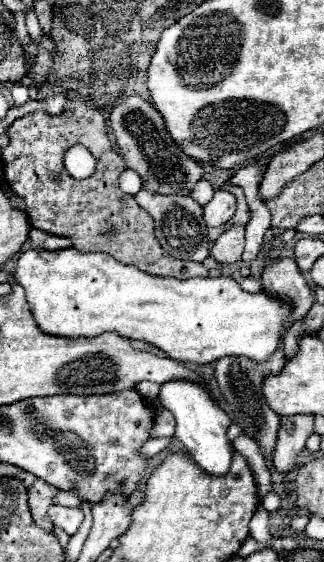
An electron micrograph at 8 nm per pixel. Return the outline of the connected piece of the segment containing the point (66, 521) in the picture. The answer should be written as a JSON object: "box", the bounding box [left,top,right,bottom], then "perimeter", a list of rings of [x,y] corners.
{"box":[48,506,84,534],"perimeter":[[[50,506],[48,508],[48,518],[54,526],[62,528],[66,534],[74,534],[82,520],[84,520],[84,514],[80,508],[66,508],[66,506]]]}

